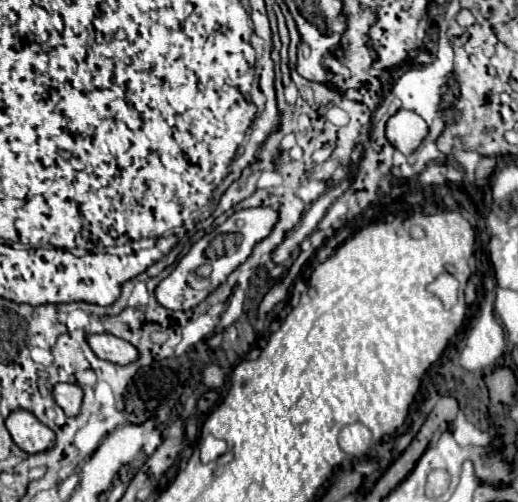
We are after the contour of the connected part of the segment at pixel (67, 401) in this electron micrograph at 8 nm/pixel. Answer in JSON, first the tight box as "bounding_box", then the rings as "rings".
{"bounding_box":[53,383,83,415],"rings":[[[57,383],[53,387],[53,399],[67,415],[77,415],[83,401],[83,391],[73,383]]]}

